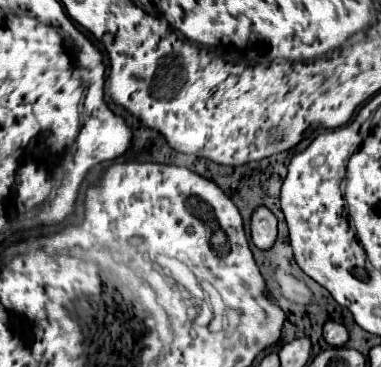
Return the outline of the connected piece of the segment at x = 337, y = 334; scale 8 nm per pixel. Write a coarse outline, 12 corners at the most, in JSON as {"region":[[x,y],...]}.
{"region":[[336,322],[324,324],[324,340],[330,346],[344,346],[348,330]]}

